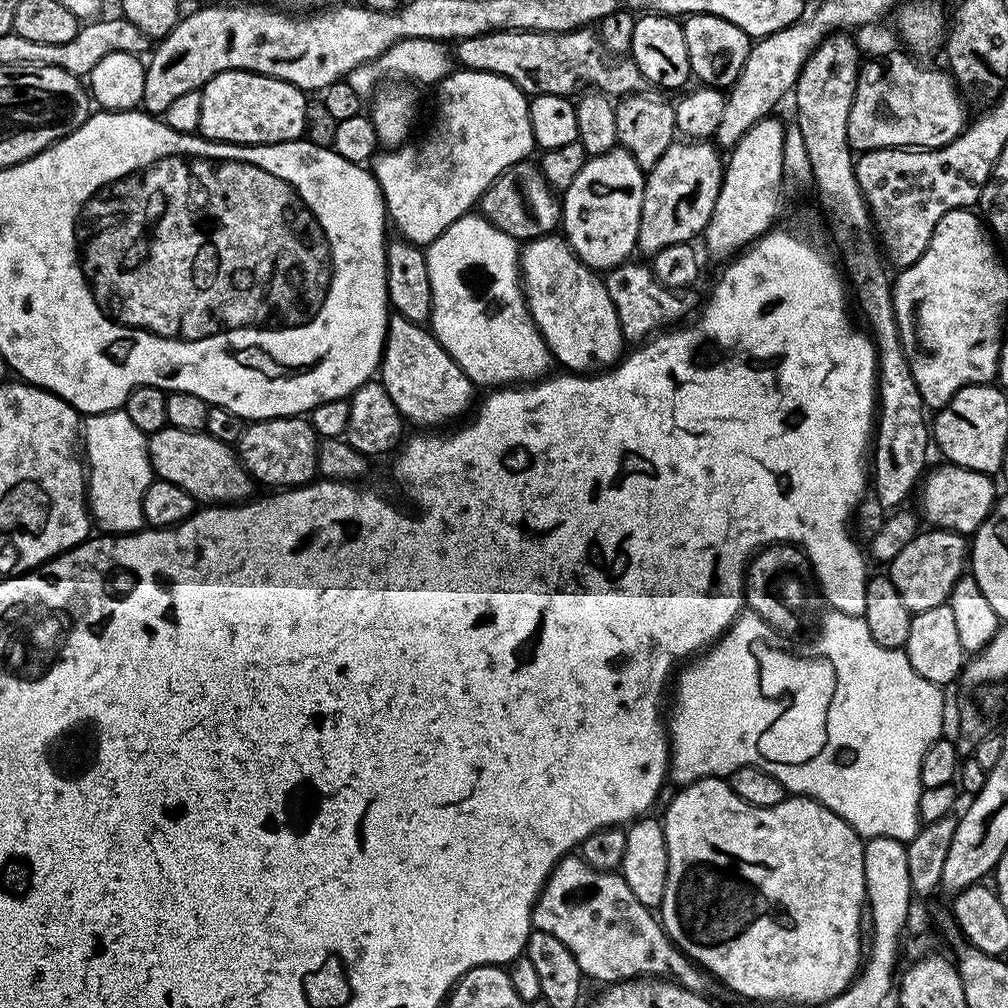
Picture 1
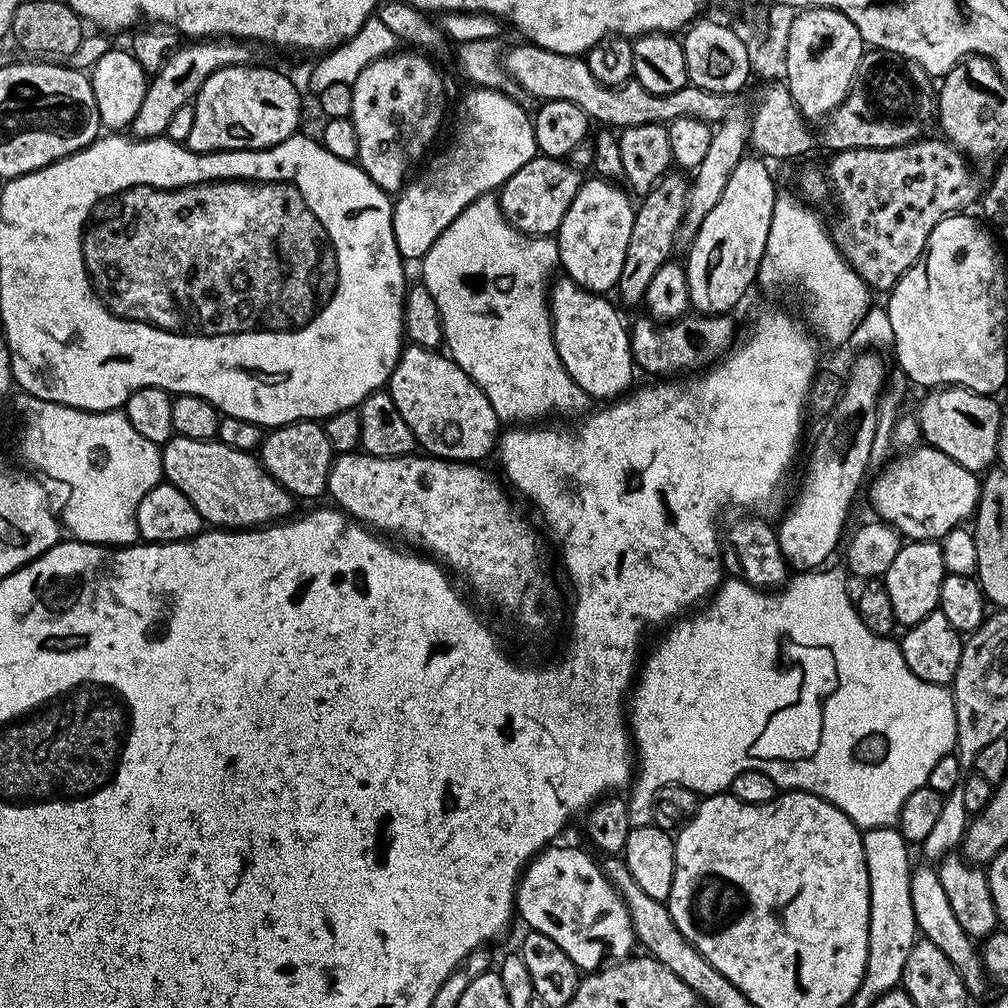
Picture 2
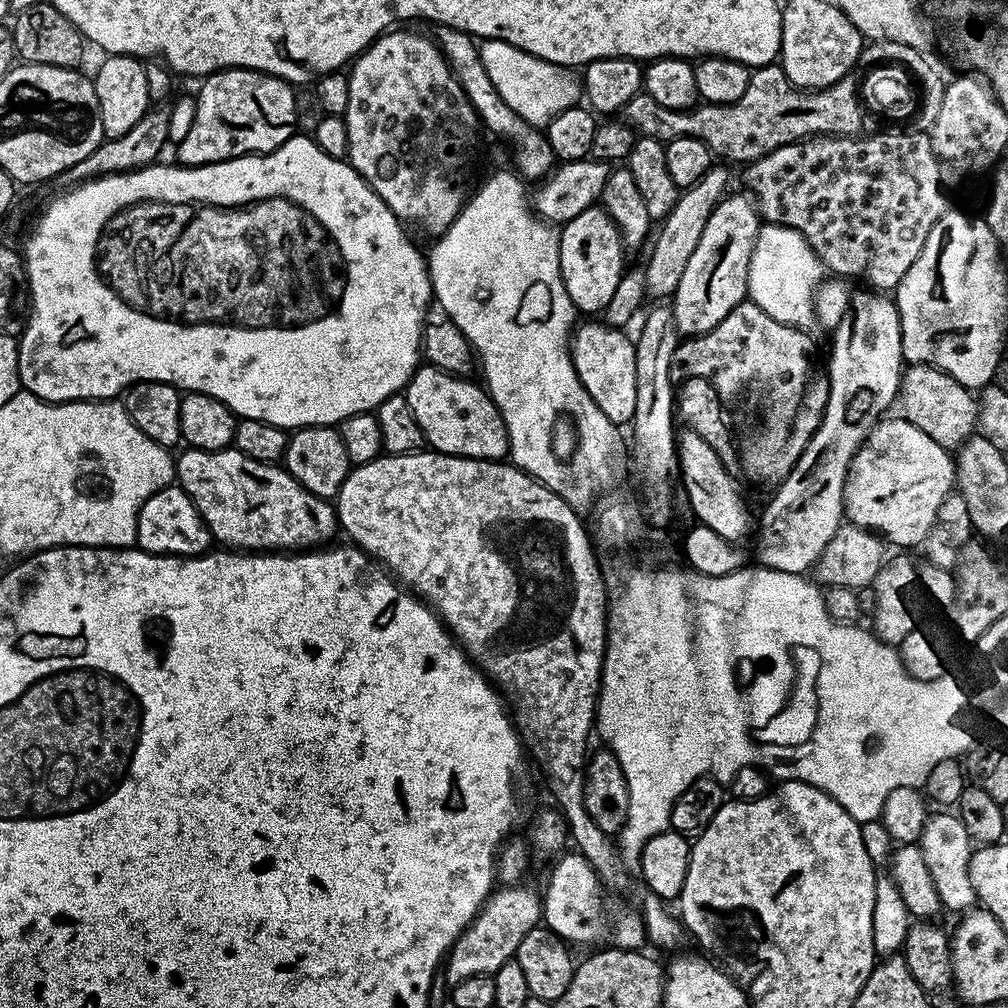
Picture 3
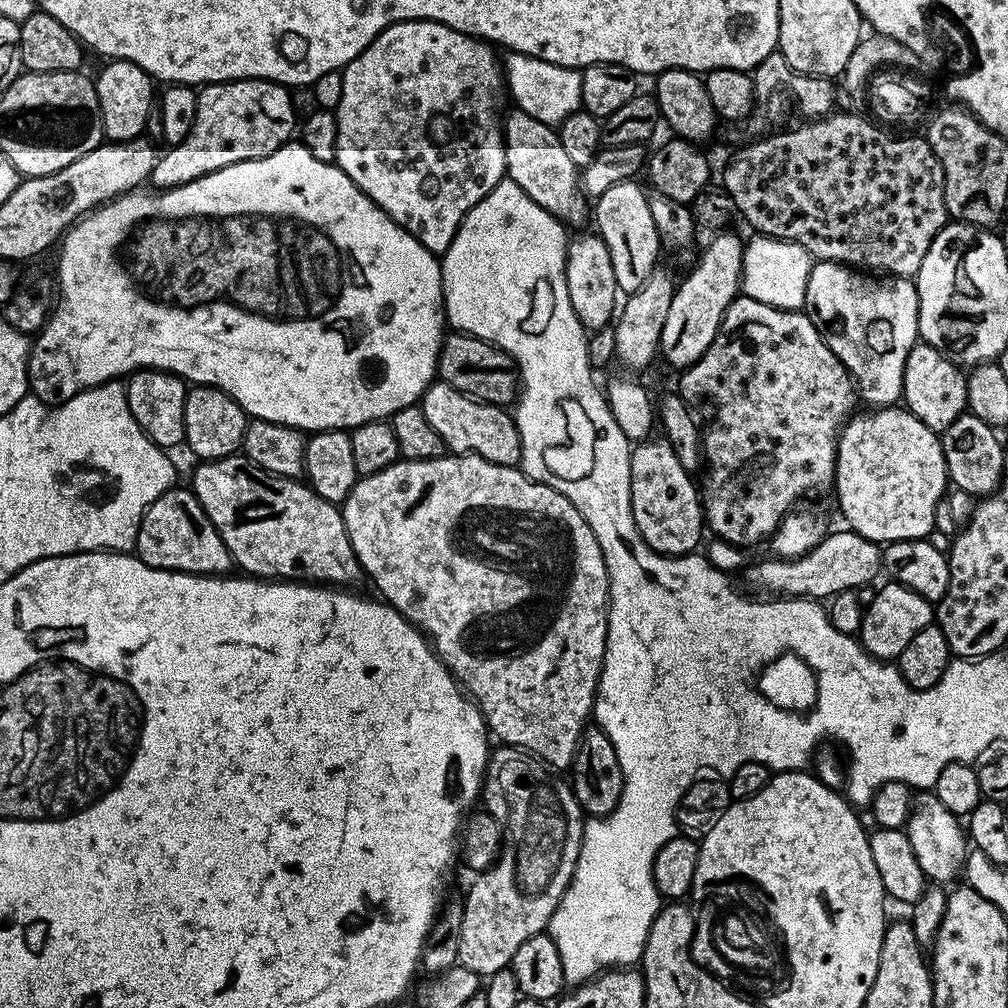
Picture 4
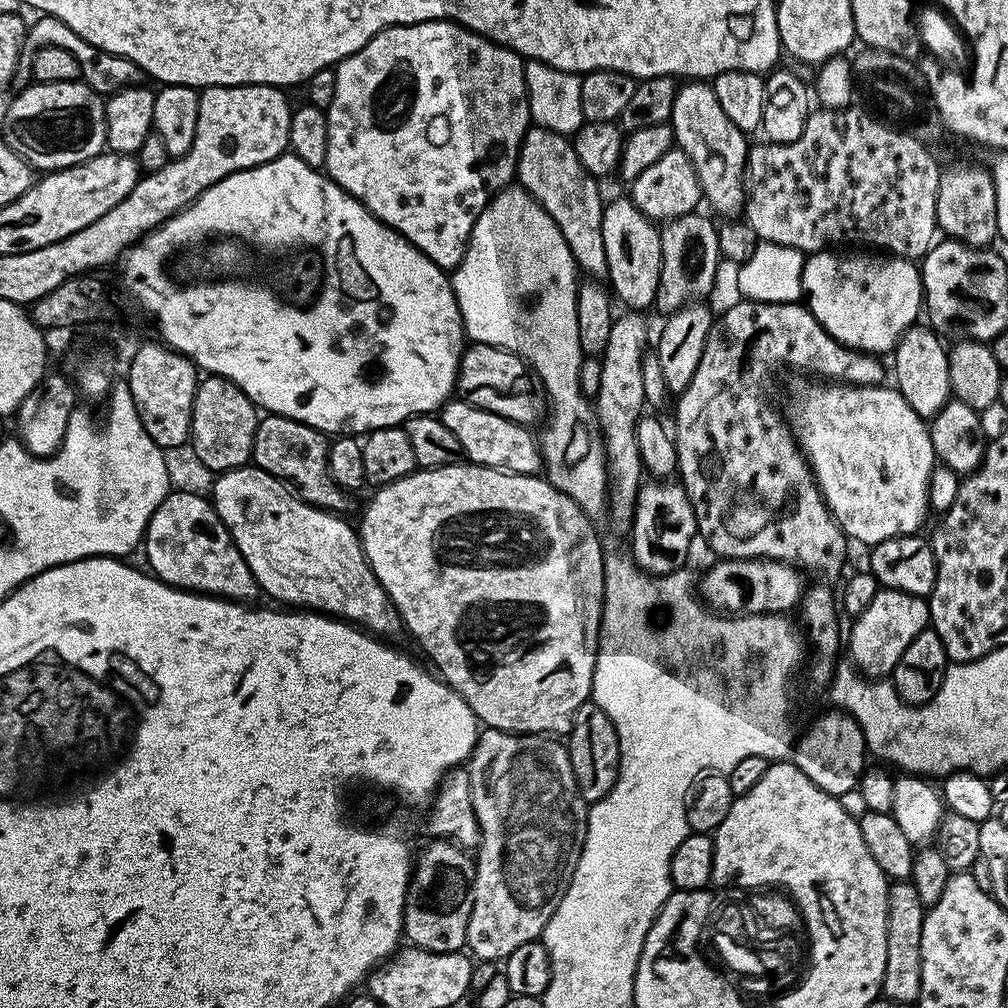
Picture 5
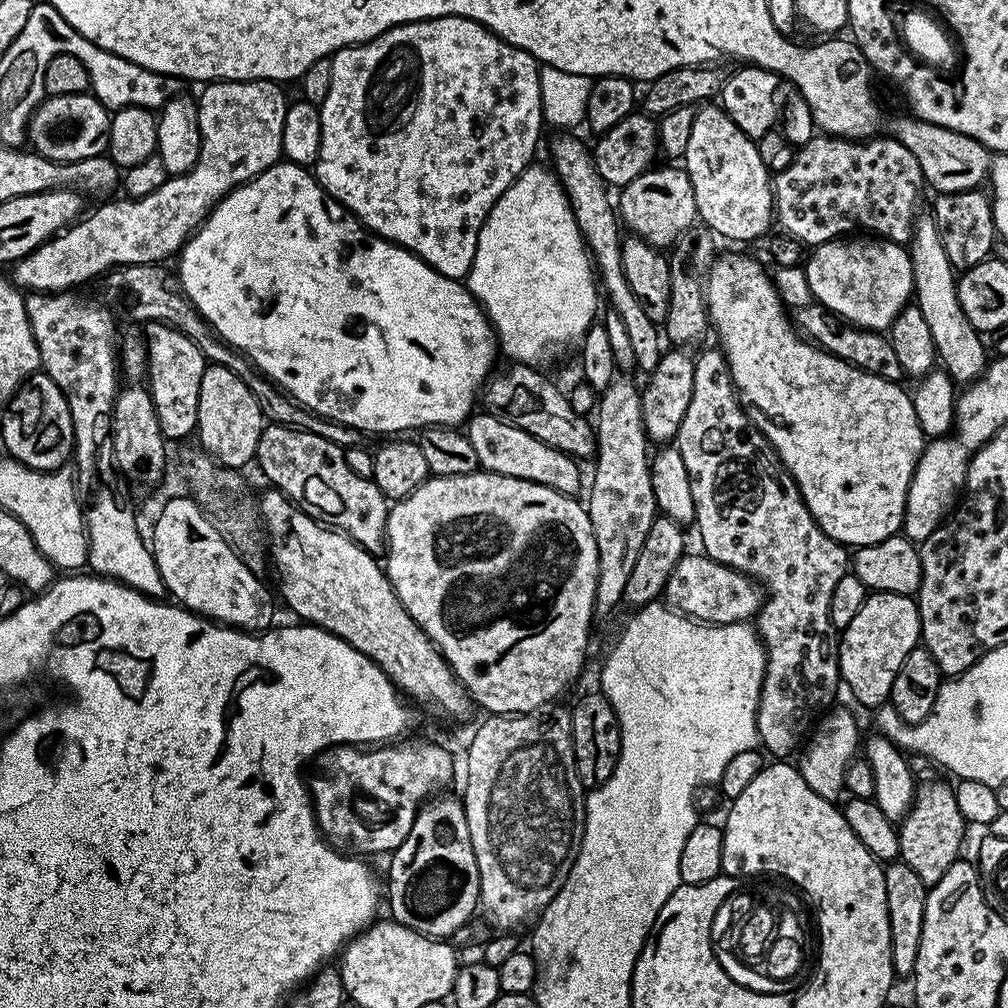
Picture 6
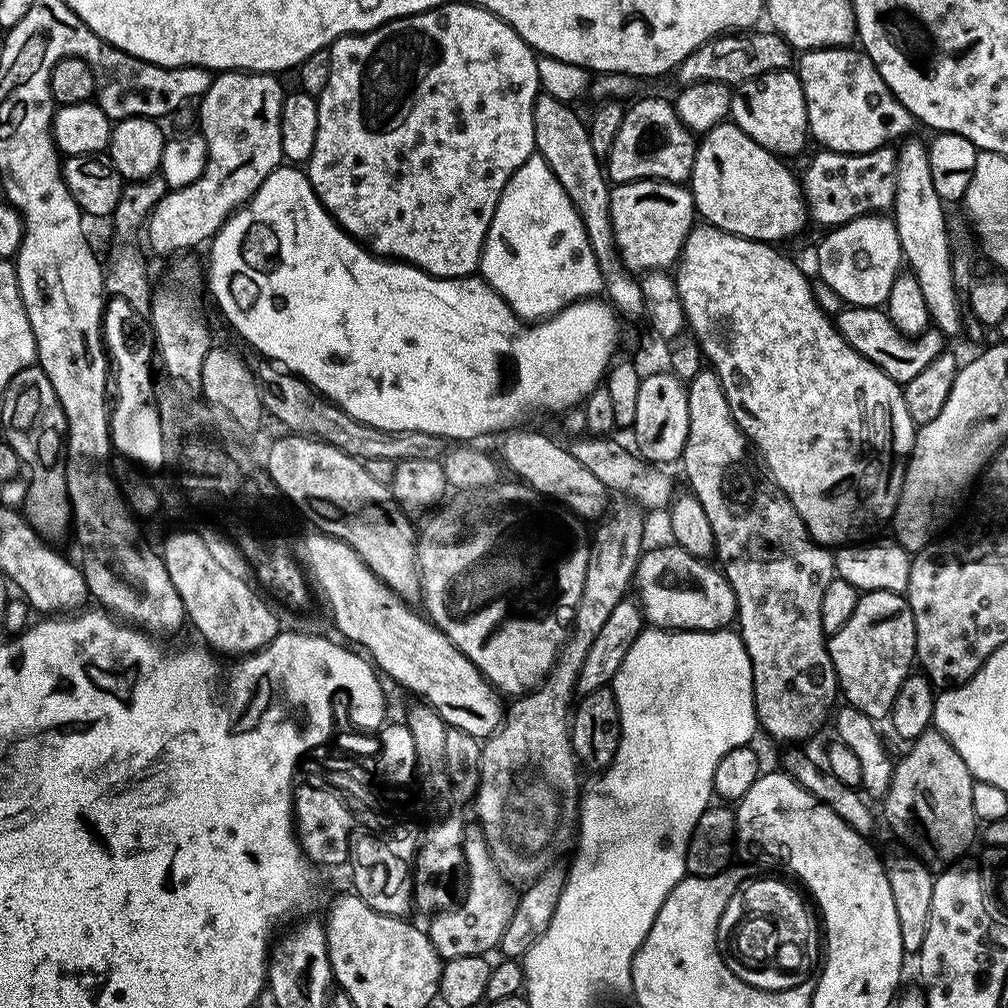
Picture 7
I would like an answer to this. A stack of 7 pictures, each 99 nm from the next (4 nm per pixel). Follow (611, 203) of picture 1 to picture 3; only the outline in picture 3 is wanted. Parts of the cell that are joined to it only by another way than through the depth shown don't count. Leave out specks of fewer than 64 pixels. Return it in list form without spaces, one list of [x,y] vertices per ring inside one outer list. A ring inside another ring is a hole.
[[[595,204],[563,225],[559,233],[559,268],[572,304],[583,315],[603,313],[626,268],[620,231],[603,207]]]

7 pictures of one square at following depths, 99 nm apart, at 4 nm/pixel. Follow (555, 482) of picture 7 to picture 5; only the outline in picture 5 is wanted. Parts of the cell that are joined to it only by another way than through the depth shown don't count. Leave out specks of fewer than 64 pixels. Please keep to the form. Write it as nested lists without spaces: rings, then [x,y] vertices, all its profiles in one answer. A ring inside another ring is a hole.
[[[449,399],[438,412],[439,420],[446,430],[451,430],[458,442],[462,442],[464,456],[471,463],[481,464],[487,468],[499,468],[501,472],[513,472],[519,476],[534,476],[541,471],[540,445],[537,437],[532,436],[527,427],[515,424],[490,410],[470,407],[465,400]]]

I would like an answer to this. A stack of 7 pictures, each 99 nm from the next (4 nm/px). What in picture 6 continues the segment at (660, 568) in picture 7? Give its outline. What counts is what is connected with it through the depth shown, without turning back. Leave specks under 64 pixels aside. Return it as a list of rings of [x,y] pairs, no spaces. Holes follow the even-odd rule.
[[[685,554],[680,557],[674,570],[670,570],[662,596],[667,607],[702,624],[743,624],[751,621],[759,612],[762,588],[752,577],[714,562],[709,556]]]

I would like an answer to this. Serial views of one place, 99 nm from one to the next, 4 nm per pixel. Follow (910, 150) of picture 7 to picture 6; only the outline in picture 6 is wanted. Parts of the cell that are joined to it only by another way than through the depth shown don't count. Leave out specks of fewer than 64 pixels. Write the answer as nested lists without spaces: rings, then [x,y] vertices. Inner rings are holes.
[[[931,214],[921,215],[917,219],[912,229],[910,255],[914,306],[922,310],[922,318],[926,318],[930,334],[934,338],[939,363],[957,385],[967,386],[983,374],[990,356],[986,351],[985,337],[977,332],[970,318],[966,318],[958,302],[956,289],[958,272],[952,267],[950,258],[946,258],[942,238],[938,238],[936,220]],[[984,348],[986,353],[984,353]]]

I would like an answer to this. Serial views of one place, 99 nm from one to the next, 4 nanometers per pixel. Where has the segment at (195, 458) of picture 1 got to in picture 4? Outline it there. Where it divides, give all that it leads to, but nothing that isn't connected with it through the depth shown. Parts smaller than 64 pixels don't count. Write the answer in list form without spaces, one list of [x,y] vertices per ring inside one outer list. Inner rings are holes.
[[[243,454],[195,466],[190,491],[198,498],[202,510],[206,510],[206,518],[214,522],[214,530],[218,530],[222,542],[226,542],[226,550],[230,550],[237,569],[245,568],[248,571],[245,573],[252,578],[311,582],[321,586],[348,586],[351,580],[361,579],[360,563],[344,529],[343,511],[313,492],[307,483],[268,472]]]

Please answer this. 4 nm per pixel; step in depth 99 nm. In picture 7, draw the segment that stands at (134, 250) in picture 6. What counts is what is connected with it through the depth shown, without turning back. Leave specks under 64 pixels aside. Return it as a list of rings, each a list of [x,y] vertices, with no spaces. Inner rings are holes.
[[[221,72],[213,79],[206,94],[198,101],[200,125],[198,131],[206,142],[208,161],[202,174],[190,186],[173,188],[154,206],[148,216],[148,244],[160,256],[175,257],[188,254],[199,244],[207,245],[224,223],[266,182],[274,169],[281,167],[284,155],[280,141],[280,115],[285,91],[275,75],[262,72]]]

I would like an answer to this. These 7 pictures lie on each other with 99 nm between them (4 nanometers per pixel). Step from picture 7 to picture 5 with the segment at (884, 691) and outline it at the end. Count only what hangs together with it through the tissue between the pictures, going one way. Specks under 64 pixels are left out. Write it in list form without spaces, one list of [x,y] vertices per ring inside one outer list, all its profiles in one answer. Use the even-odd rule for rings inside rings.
[[[884,588],[851,624],[852,633],[846,636],[846,652],[848,648],[852,655],[851,663],[865,677],[888,678],[894,666],[898,666],[898,658],[906,654],[906,646],[914,642],[921,630],[929,627],[928,601],[922,596],[911,596],[893,588]]]

